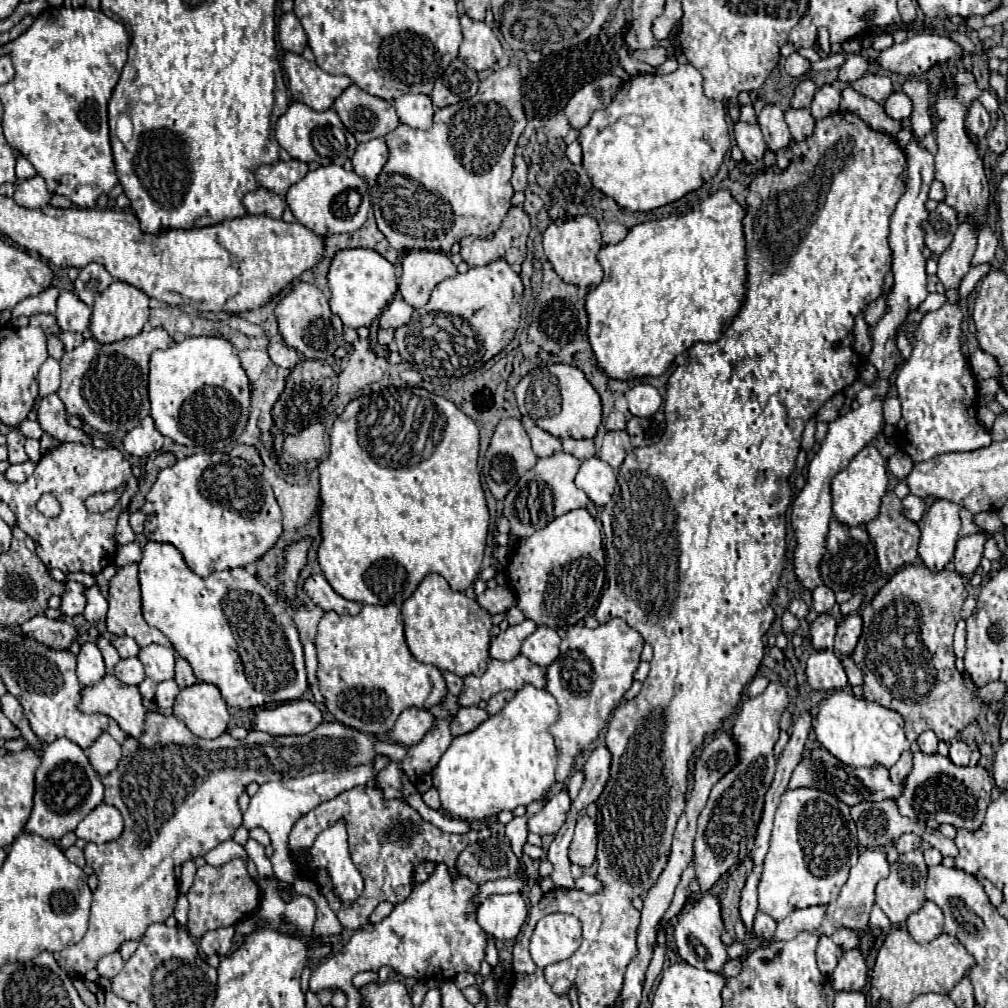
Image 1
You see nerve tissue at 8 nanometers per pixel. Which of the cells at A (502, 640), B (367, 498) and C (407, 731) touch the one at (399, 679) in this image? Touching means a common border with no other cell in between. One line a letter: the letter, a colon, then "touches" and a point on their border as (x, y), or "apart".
A: apart
B: touches (383, 604)
C: touches (401, 712)

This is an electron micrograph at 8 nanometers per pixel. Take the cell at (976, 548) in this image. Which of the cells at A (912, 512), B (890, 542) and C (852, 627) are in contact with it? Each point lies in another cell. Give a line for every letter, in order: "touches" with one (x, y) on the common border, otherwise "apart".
A: apart
B: apart
C: apart

